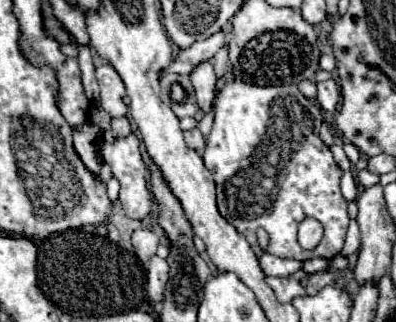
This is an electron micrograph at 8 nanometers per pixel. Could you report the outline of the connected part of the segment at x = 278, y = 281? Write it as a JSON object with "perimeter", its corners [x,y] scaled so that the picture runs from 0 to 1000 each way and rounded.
{"perimeter":[[[735,854],[730,860],[674,860],[674,885],[689,898],[699,929],[710,941],[730,941],[750,916],[770,916],[770,898],[755,873],[745,873]]]}

